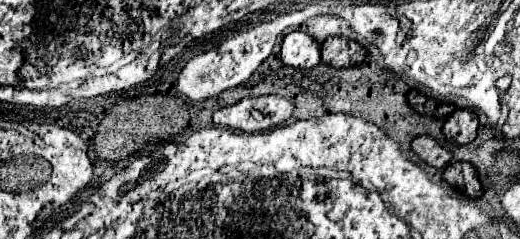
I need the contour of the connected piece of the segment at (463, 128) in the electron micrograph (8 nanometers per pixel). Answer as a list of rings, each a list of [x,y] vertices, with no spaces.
[[[456,110],[442,128],[444,136],[456,144],[472,142],[476,138],[476,130],[478,130],[478,118],[470,110]]]

